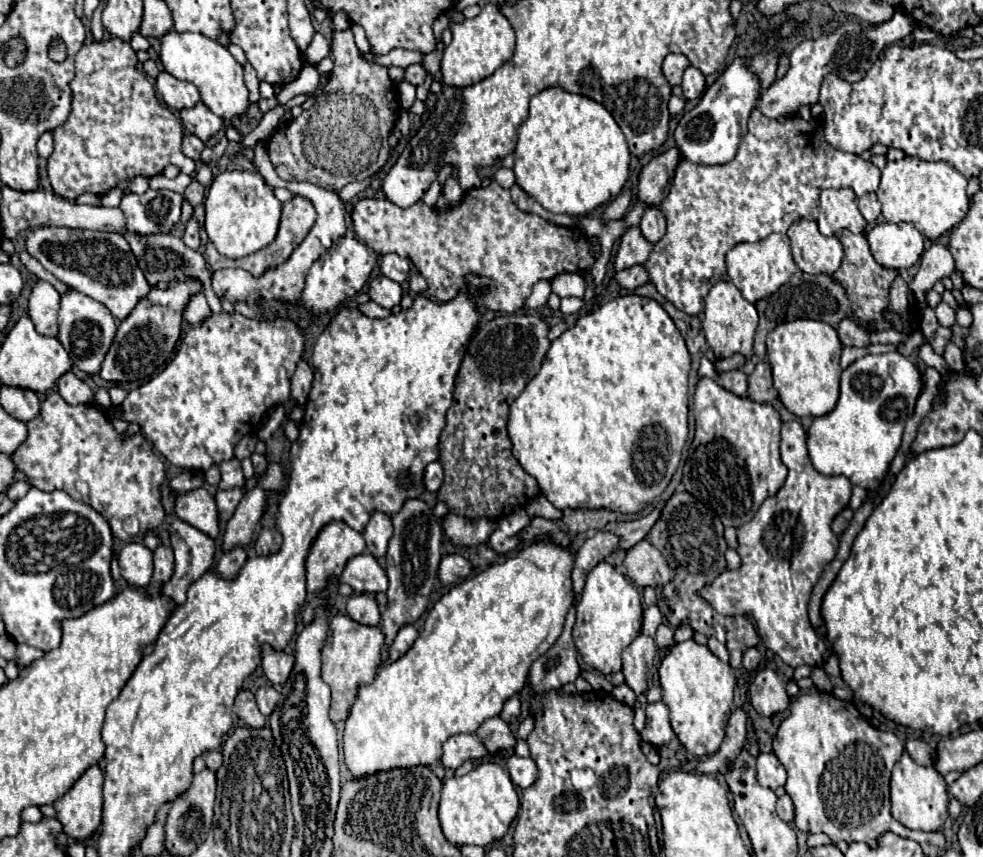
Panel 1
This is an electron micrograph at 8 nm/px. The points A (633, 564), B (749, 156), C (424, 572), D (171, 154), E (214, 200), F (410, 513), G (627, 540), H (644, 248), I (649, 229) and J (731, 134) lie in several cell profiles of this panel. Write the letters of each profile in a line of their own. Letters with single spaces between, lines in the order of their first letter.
A
B
C F
D
E
G
H
I
J

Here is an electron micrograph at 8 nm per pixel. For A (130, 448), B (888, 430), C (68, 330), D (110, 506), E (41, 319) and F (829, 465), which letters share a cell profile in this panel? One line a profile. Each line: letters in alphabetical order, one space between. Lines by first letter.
A D
B F
C
E

